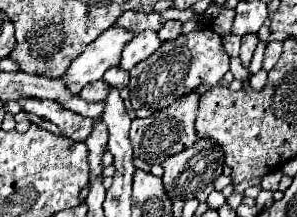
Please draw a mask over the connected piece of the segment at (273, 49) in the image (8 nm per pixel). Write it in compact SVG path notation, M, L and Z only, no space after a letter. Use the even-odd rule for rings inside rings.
M271 41L267 45L267 51L265 51L265 59L263 59L263 69L269 71L281 57L281 41Z

